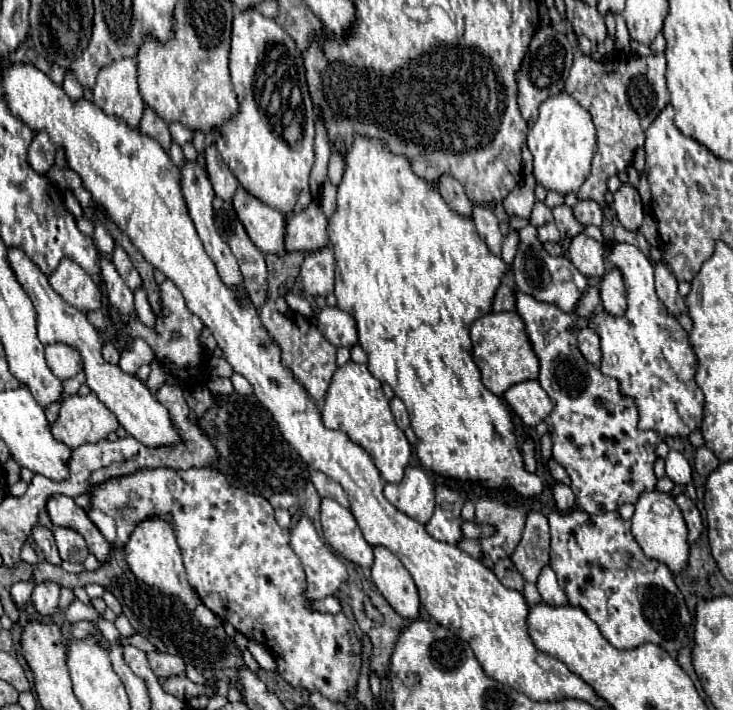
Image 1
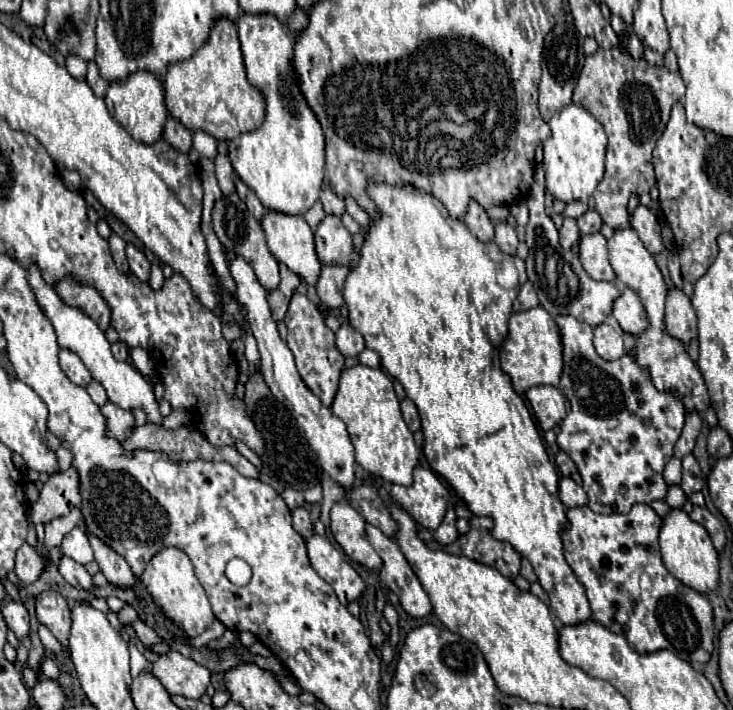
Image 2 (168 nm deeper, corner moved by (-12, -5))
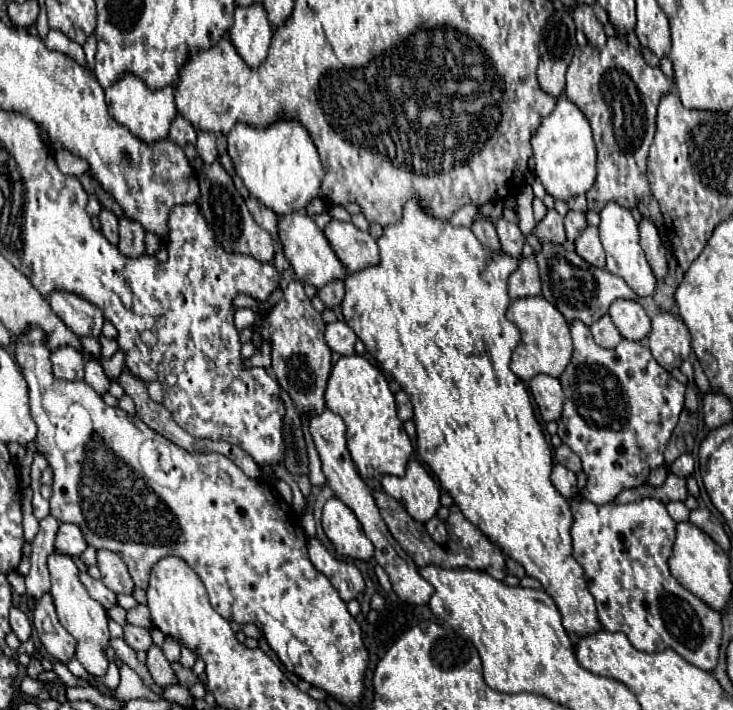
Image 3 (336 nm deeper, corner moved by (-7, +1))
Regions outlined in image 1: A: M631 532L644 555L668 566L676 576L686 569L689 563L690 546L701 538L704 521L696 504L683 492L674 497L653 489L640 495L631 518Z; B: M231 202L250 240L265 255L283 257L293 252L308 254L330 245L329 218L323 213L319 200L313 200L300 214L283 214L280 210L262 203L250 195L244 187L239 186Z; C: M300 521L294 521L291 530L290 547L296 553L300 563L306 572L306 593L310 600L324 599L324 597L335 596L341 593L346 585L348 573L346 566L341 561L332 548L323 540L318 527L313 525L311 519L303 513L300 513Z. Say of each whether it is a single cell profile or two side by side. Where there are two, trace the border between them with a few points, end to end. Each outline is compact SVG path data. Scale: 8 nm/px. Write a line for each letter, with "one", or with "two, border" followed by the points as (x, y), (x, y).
A: two, border (675, 497), (674, 502), (682, 513), (682, 518), (687, 527), (687, 541), (690, 544)
B: two, border (287, 214), (284, 237), (284, 247), (287, 252)
C: one

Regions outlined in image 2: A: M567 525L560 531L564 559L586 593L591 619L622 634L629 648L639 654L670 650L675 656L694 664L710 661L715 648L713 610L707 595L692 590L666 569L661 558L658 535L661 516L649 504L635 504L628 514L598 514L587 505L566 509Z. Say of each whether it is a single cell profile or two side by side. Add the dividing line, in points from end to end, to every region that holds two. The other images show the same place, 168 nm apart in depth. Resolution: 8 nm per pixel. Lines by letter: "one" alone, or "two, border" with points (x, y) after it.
A: one

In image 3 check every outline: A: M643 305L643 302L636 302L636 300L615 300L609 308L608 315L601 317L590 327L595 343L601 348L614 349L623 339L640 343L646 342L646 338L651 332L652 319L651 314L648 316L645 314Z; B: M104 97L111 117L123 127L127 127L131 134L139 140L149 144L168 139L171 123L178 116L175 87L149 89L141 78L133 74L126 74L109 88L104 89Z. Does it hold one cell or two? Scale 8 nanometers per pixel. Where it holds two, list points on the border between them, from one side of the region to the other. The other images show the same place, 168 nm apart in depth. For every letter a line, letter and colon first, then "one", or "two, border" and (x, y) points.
A: two, border (607, 315), (614, 326), (623, 338)
B: one

